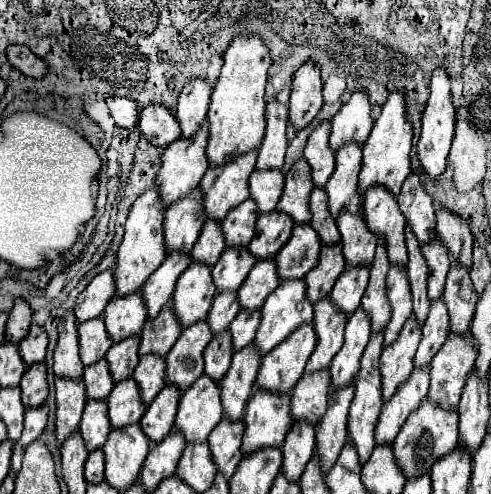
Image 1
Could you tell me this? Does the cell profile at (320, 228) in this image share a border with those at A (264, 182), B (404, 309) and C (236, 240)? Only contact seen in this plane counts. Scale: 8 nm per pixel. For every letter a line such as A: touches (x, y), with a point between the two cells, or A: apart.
A: apart
B: apart
C: apart

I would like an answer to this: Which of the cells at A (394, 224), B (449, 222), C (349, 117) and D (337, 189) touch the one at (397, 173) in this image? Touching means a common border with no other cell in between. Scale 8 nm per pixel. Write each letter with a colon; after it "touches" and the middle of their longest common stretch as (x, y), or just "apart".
A: touches (375, 186)
B: apart
C: touches (369, 133)
D: touches (358, 175)

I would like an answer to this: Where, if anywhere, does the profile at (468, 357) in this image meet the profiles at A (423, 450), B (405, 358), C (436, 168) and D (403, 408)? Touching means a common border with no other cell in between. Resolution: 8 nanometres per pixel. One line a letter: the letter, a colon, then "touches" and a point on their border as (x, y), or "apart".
A: touches (439, 406)
B: apart
C: apart
D: touches (429, 382)

